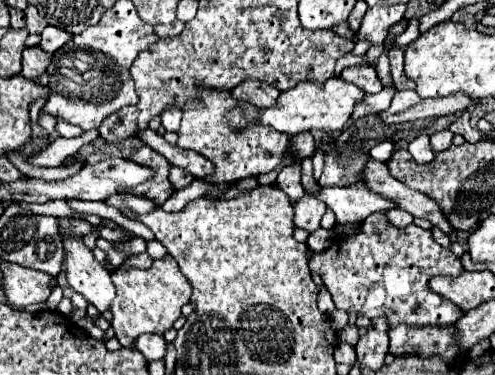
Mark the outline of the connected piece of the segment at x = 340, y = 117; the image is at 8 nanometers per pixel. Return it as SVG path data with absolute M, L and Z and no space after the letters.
M331 78L331 80L327 80L327 84L321 84L321 86L315 82L301 82L295 88L281 92L277 106L261 110L259 122L273 126L275 130L285 132L289 136L301 134L307 130L315 130L315 128L325 130L325 132L341 130L343 124L353 114L353 108L365 100L365 92L361 88L357 88L355 84L345 82L341 78Z

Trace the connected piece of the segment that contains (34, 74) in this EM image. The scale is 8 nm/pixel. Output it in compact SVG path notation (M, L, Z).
M39 46L25 48L23 50L23 70L21 70L21 74L27 80L33 80L33 82L47 86L47 66L49 66L49 62L51 62L51 54L43 52Z

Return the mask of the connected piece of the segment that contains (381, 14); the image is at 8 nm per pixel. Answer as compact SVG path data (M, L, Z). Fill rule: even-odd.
M389 4L389 6L369 8L363 18L363 24L357 32L359 38L355 38L355 42L357 40L371 40L373 46L383 44L383 40L389 34L389 28L403 20L405 8L407 8L405 4Z

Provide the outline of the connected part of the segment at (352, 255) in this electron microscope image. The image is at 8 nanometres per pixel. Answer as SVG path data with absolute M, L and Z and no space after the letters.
M385 212L369 214L361 230L361 234L341 238L329 250L315 254L309 262L311 272L321 276L337 308L363 312L369 318L385 316L391 328L401 322L409 326L447 326L463 316L461 308L455 308L455 304L429 288L429 280L437 274L459 276L463 272L459 258L439 246L429 230L415 224L397 228L387 220Z

